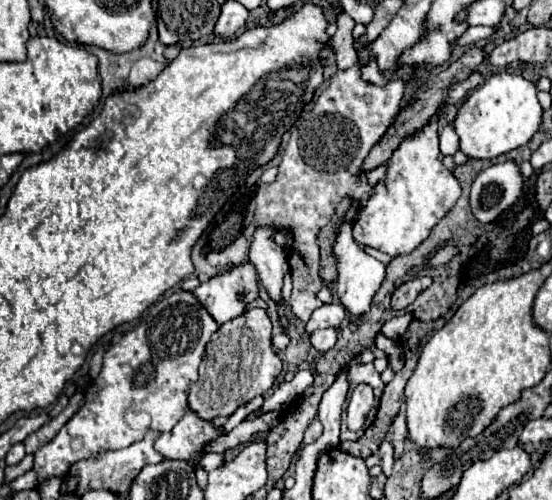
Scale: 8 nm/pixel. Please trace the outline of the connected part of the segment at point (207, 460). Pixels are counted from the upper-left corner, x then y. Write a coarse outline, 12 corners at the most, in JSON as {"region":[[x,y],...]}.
{"region":[[204,454],[198,468],[210,472],[224,464],[222,454]]}

